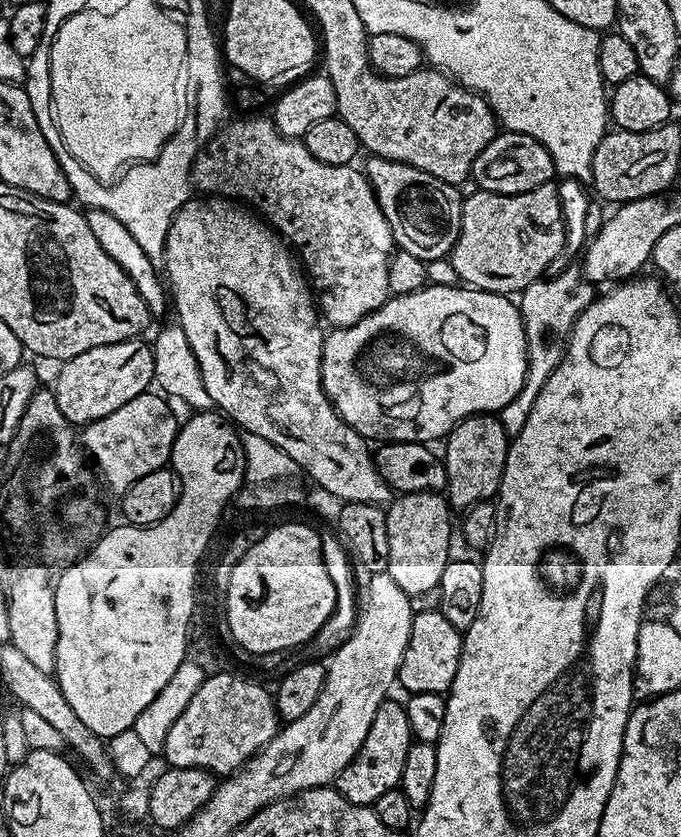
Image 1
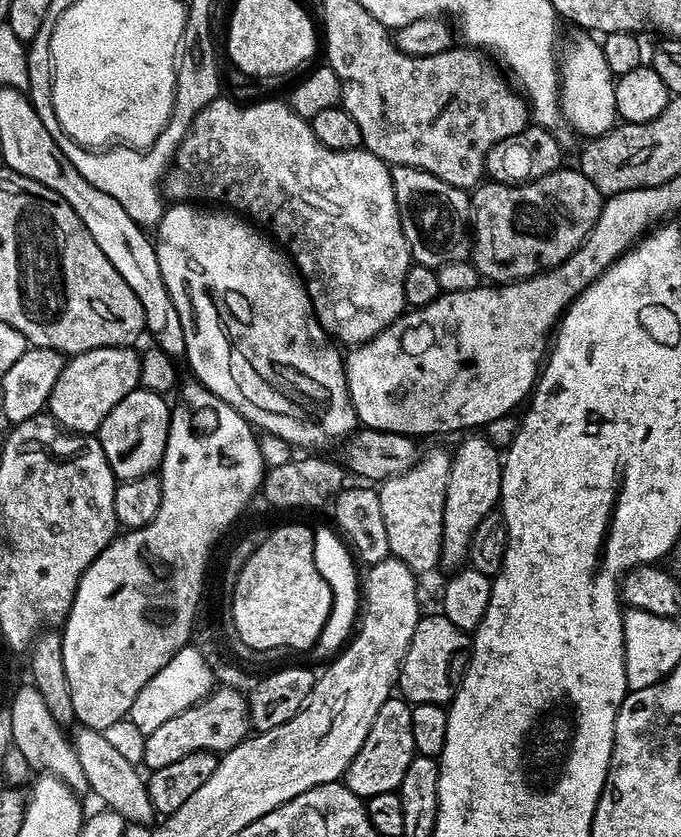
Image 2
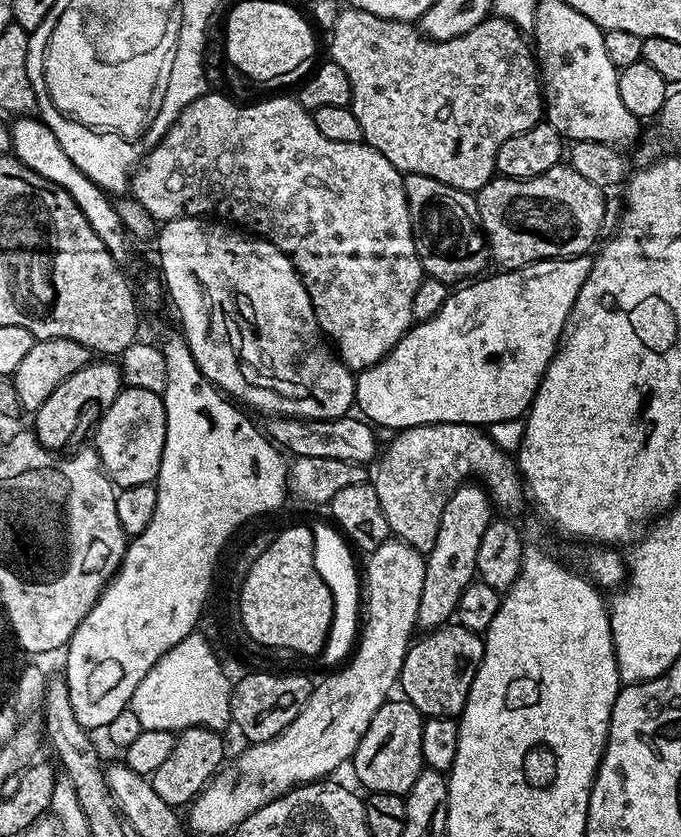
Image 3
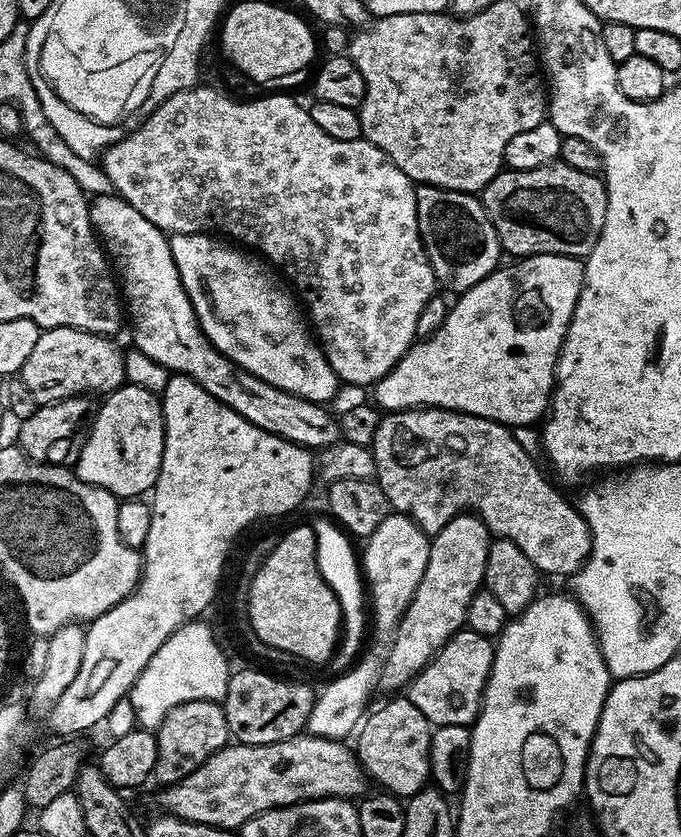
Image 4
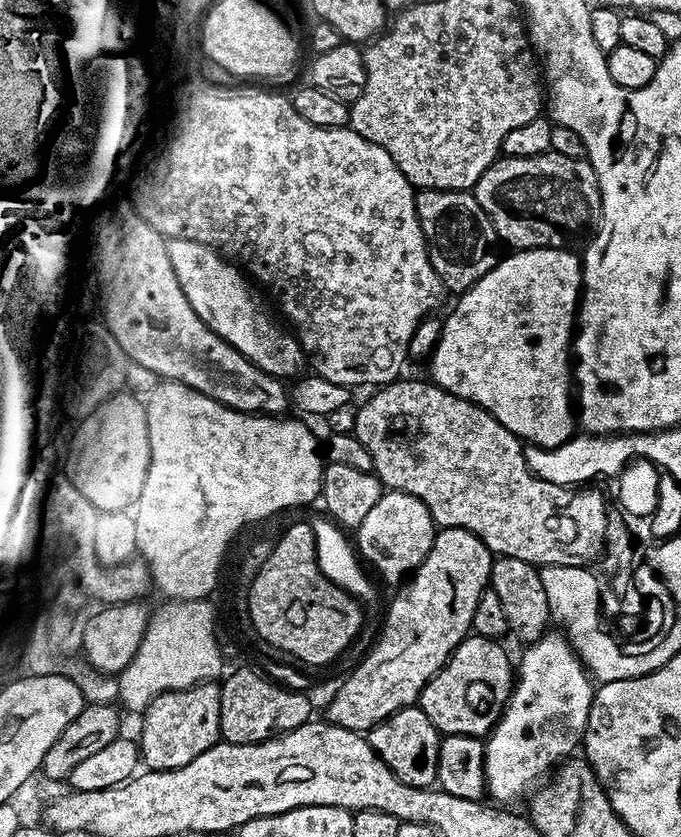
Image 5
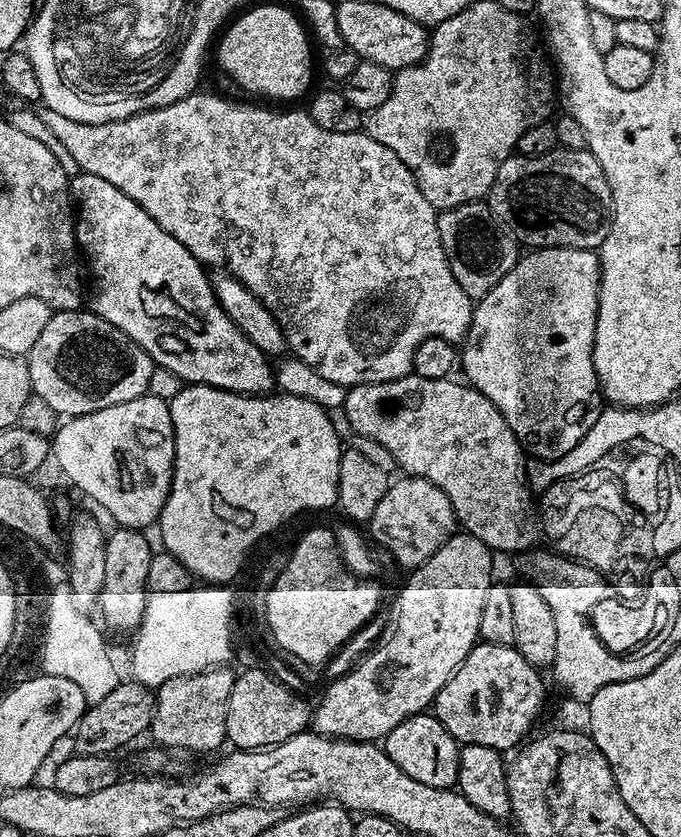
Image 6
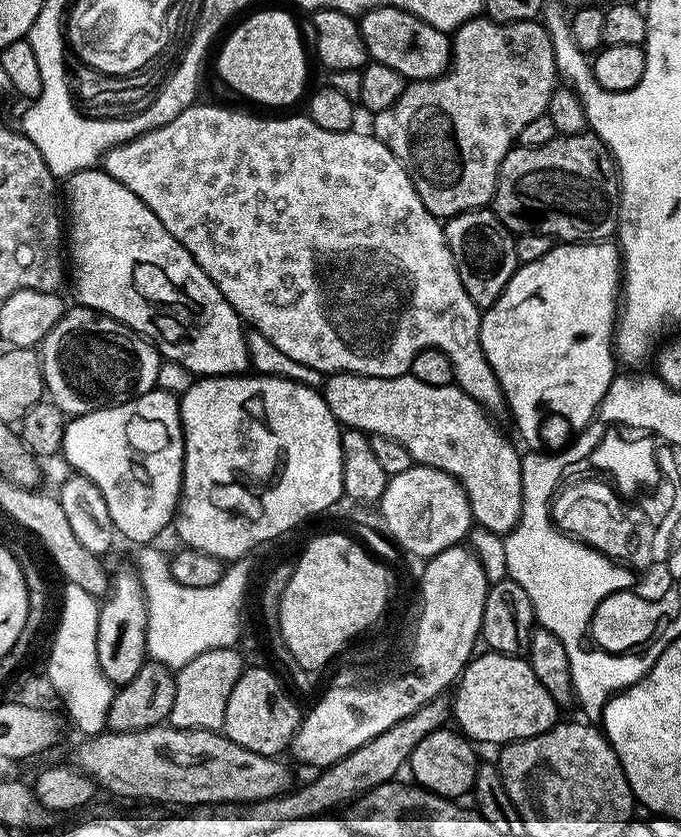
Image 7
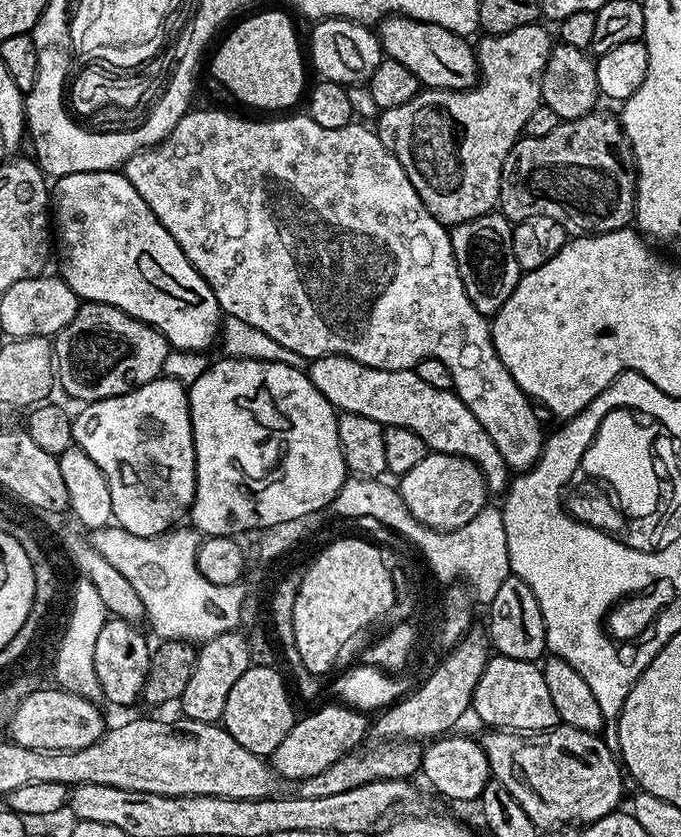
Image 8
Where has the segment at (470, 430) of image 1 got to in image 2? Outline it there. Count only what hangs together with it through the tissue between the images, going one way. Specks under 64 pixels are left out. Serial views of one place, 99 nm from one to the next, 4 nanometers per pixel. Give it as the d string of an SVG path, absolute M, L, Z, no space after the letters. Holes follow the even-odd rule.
M468 434L451 453L450 478L446 482L446 502L442 510L441 569L459 570L465 567L471 550L471 535L482 518L497 511L502 486L502 456L488 441L487 435Z

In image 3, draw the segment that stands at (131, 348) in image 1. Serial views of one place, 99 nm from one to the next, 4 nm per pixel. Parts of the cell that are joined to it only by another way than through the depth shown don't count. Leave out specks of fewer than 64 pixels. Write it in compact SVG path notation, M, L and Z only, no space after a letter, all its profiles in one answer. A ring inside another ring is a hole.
M104 363L108 364L100 364L97 368L95 368L95 366L89 366L78 370L74 374L70 374L68 380L63 380L60 387L52 391L48 401L40 408L35 409L34 416L36 416L36 425L34 425L34 431L44 447L60 450L63 449L60 447L62 447L64 443L68 443L70 446L69 449L76 450L87 441L84 440L87 436L89 439L89 437L93 435L94 429L103 418L105 410L112 405L116 395L122 391L121 369L117 367L115 363Z

